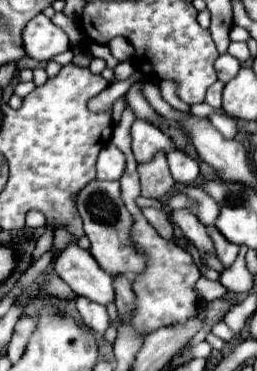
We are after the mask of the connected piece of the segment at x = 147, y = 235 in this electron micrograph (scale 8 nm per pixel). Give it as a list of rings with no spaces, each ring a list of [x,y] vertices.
[[[125,104],[125,110],[121,114],[121,122],[119,126],[115,126],[113,130],[113,138],[111,142],[125,154],[127,158],[127,168],[125,168],[125,174],[123,178],[119,180],[121,182],[121,196],[123,196],[123,202],[127,206],[127,210],[133,214],[135,218],[135,226],[133,226],[133,242],[145,252],[147,256],[147,268],[141,276],[137,276],[133,280],[133,290],[137,294],[137,302],[135,302],[135,312],[131,316],[131,326],[139,332],[139,334],[151,334],[155,332],[157,328],[161,326],[169,326],[169,324],[175,324],[175,322],[185,322],[189,318],[193,318],[197,314],[197,304],[199,304],[199,298],[193,290],[195,282],[199,280],[199,268],[197,264],[193,262],[191,254],[187,250],[183,250],[181,246],[177,246],[173,240],[165,240],[157,234],[157,230],[151,228],[151,224],[143,218],[139,206],[135,204],[135,198],[139,196],[139,174],[137,174],[137,162],[135,162],[135,156],[131,152],[131,136],[129,136],[129,128],[131,128],[131,122],[135,122],[137,116],[133,114],[133,110]]]

